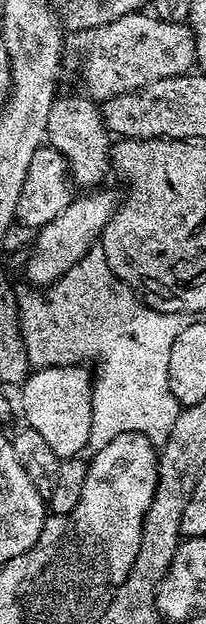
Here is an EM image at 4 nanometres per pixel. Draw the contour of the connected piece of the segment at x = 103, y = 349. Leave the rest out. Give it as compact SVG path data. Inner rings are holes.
M100 247L87 251L82 258L73 265L67 273L63 274L58 281L49 286L45 291L30 291L34 293L22 293L20 297L20 316L22 319L22 338L26 355L34 369L47 369L53 365L81 365L92 364L92 431L88 431L88 443L86 449L97 451L125 433L139 433L144 435L155 447L160 447L168 439L168 431L172 431L172 423L176 423L178 410L180 408L176 395L172 395L172 387L168 387L168 355L172 355L172 343L176 343L176 335L180 335L184 324L184 317L181 313L161 313L149 307L142 301L142 298L115 277L114 272L108 267L108 259Z

